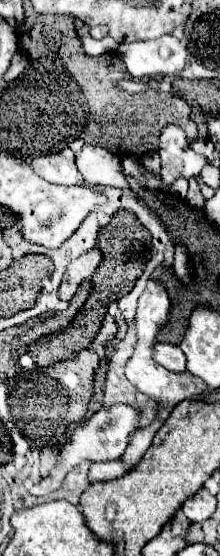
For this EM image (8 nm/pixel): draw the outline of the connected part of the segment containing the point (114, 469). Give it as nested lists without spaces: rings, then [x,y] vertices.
[[[121,460],[113,462],[93,462],[89,468],[89,482],[99,482],[99,480],[113,480],[129,472],[129,468],[123,468]]]

